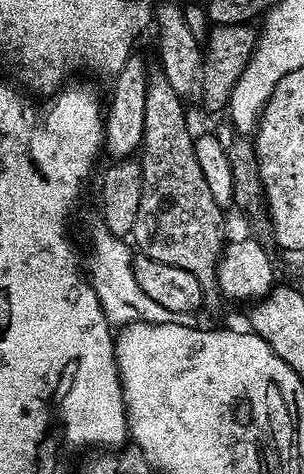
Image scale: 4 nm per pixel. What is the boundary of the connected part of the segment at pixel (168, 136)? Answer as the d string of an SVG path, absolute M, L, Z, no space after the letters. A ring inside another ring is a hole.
M155 69L148 74L147 92L145 93L145 133L141 148L143 167L143 188L141 189L140 209L133 232L134 246L153 261L165 261L165 265L177 265L177 269L186 269L201 281L204 289L216 286L219 261L223 255L223 217L225 211L213 201L213 192L201 173L201 161L197 161L195 139L191 127L187 124L187 111L184 100L173 93L173 85L165 79L162 69Z

